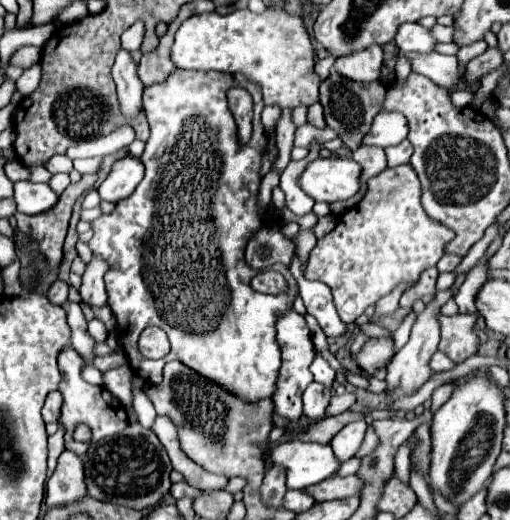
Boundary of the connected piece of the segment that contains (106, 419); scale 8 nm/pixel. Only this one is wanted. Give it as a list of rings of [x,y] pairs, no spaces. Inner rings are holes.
[[[66,348],[58,356],[58,368],[60,368],[60,374],[62,374],[62,382],[60,382],[58,390],[60,390],[62,398],[64,398],[60,422],[66,428],[66,436],[64,436],[66,450],[72,450],[78,456],[84,456],[92,442],[98,442],[98,440],[102,440],[106,436],[112,436],[112,434],[120,434],[128,426],[126,408],[110,392],[106,392],[102,386],[94,386],[94,384],[88,384],[88,382],[82,380],[82,376],[80,376],[82,364],[84,364],[84,360],[80,358],[80,354],[74,354],[72,348]],[[78,424],[86,424],[92,430],[92,438],[88,442],[76,442],[74,440],[72,434],[74,434]]]

